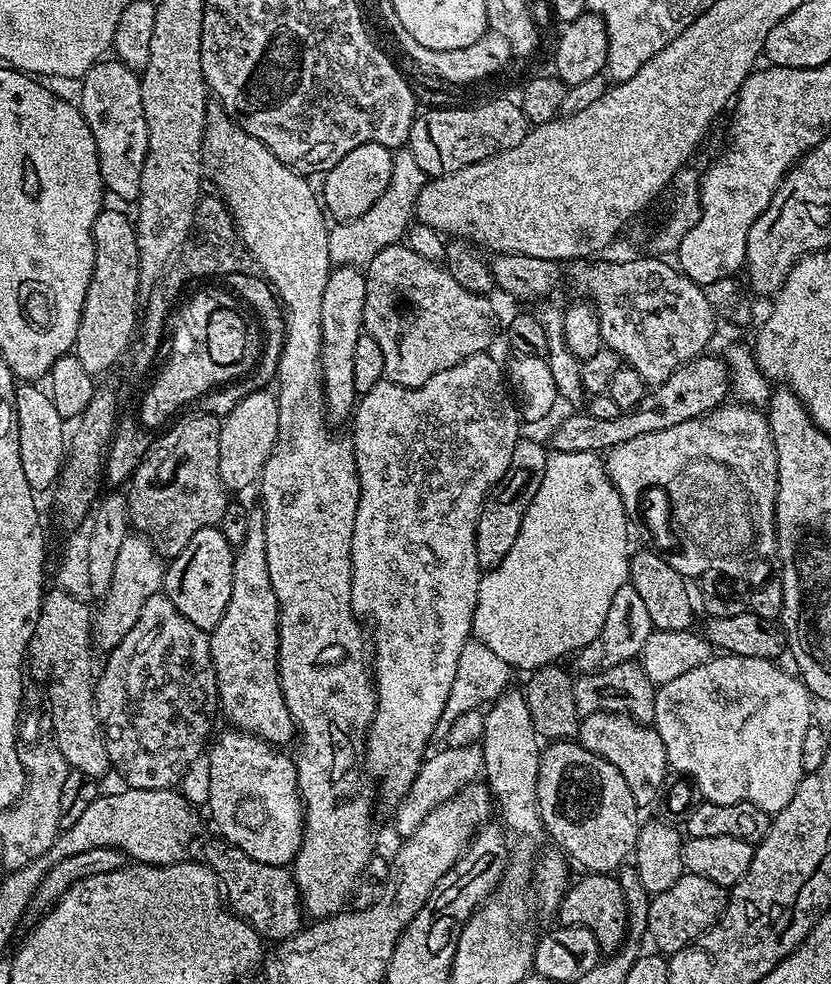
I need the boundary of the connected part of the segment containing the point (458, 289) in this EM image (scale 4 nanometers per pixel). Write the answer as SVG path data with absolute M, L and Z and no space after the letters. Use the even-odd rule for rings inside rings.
M403 243L391 244L366 265L366 298L364 299L364 332L378 342L387 380L403 388L417 388L434 374L450 370L471 356L491 349L496 336L496 312L487 295L471 293L454 280L443 263L422 258Z

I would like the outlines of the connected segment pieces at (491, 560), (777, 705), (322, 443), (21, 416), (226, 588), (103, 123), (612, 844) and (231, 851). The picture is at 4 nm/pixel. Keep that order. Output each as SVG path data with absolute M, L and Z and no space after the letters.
M521 438L514 446L506 474L502 474L500 481L489 490L476 527L476 549L481 569L498 567L502 558L510 554L510 546L514 546L514 538L518 538L518 530L522 530L522 518L530 502L534 502L534 494L538 494L538 486L542 486L542 478L546 474L550 452L545 445L544 448L536 440Z
M720 654L708 660L702 666L690 670L690 674L682 674L682 678L674 678L674 682L666 682L657 687L656 705L654 706L654 714L656 715L654 727L658 735L661 736L662 743L664 743L666 748L668 763L675 771L681 772L683 776L688 777L692 781L695 791L699 795L701 792L701 797L704 800L718 802L719 804L750 802L766 813L775 814L781 812L788 805L790 798L794 798L800 781L806 775L802 766L802 741L806 735L806 730L814 722L814 716L812 716L814 697L804 685L804 681L800 679L799 675L792 673L791 676L786 669L779 668L778 665L779 663L763 660L762 658L746 658L745 656Z
M212 102L208 106L208 114L204 126L204 155L203 163L212 171L212 180L216 183L215 191L219 193L228 211L232 214L232 220L236 224L236 230L240 233L240 240L248 250L248 255L253 261L260 264L259 271L265 280L276 290L280 303L284 309L284 345L282 346L282 358L278 362L275 383L280 384L280 392L275 393L276 401L280 407L280 436L276 439L276 447L272 457L266 462L263 472L260 474L258 489L260 496L264 499L262 511L264 514L264 533L266 534L266 562L270 570L270 586L274 586L276 601L280 607L280 629L278 630L278 662L280 663L280 685L286 706L290 710L290 716L298 733L298 743L295 745L294 759L296 761L296 773L298 774L298 786L300 787L300 800L304 803L304 816L310 816L310 824L318 822L324 824L324 802L328 798L328 780L336 782L340 780L342 772L348 768L352 754L354 762L362 762L362 753L366 748L366 741L360 736L360 732L368 732L369 726L376 713L376 685L374 683L374 672L370 667L370 652L364 649L366 644L366 632L361 621L352 612L350 592L352 590L352 539L354 538L354 518L358 514L358 498L360 497L360 483L358 482L358 470L356 469L356 451L352 448L352 441L347 435L339 436L336 432L324 428L324 416L326 417L326 401L323 393L323 385L320 382L320 351L322 350L322 293L326 291L328 274L334 265L330 258L328 249L329 221L326 219L325 209L321 201L312 193L312 188L307 184L305 177L293 168L288 168L258 138L246 134L239 124L235 123L231 116L220 107L219 103Z
M20 382L15 385L14 403L18 414L18 454L22 454L22 470L26 473L26 482L30 482L33 493L41 494L53 487L60 479L60 470L64 467L66 455L66 422L54 410L54 402L47 391L44 392L32 382Z
M219 527L198 530L198 534L194 534L194 538L190 538L190 542L186 542L183 550L167 565L162 592L170 598L170 602L178 608L178 612L184 618L189 618L190 622L193 622L199 629L211 632L221 621L222 614L225 613L226 606L230 602L230 590L234 590L235 557L234 545L226 542Z
M104 58L86 73L81 84L84 85L80 88L78 107L96 143L104 187L120 200L139 201L142 166L148 149L148 127L142 110L139 75L121 60Z
M559 739L555 742L549 743L547 747L543 749L540 753L540 770L538 772L538 802L540 803L540 817L544 820L544 828L547 832L547 835L552 836L552 840L557 849L569 861L578 863L584 867L584 870L587 870L592 874L612 874L617 871L635 853L636 843L638 842L638 834L640 833L640 825L642 823L642 808L636 804L634 800L634 795L630 792L630 787L627 786L626 780L623 778L623 775L616 769L610 761L606 758L599 756L598 753L592 753L590 750L586 749L577 742L575 739L571 740L562 740Z
M220 838L205 846L202 860L216 873L222 885L223 895L232 911L265 941L289 940L305 927L306 913L302 907L300 891L296 889L296 881L291 875L276 876L281 874L281 866L258 862Z

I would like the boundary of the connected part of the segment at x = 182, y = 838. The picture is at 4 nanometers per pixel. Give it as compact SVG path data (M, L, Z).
M125 787L123 791L112 792L109 796L97 795L96 800L90 802L90 807L82 813L82 818L78 818L78 822L74 822L74 826L61 831L47 854L28 864L32 867L34 887L40 885L51 864L57 864L62 862L62 858L70 858L70 854L82 854L82 850L90 850L91 848L120 848L125 857L132 859L133 856L133 861L142 864L178 864L187 857L184 855L188 852L188 835L192 832L193 809L179 791L166 788L142 790L130 787Z

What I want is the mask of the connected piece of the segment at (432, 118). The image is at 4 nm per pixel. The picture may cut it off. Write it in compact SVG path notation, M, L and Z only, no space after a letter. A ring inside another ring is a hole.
M488 100L485 104L480 104L477 108L432 108L428 113L417 115L416 121L412 123L412 129L408 135L406 145L407 151L414 154L414 160L429 178L445 176L451 172L462 170L471 164L482 162L491 156L497 156L500 152L510 150L526 138L530 131L530 125L524 111L519 103L508 100Z

